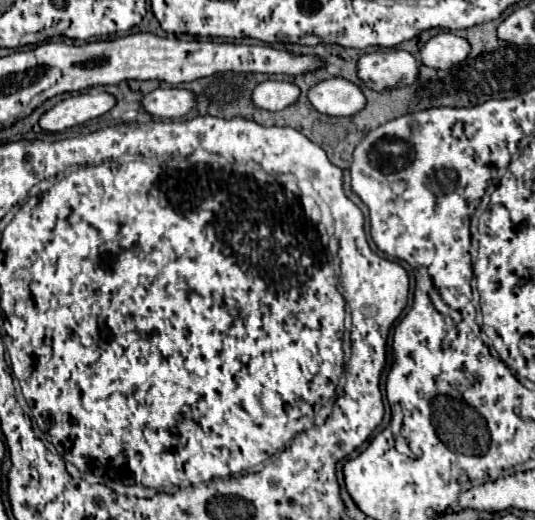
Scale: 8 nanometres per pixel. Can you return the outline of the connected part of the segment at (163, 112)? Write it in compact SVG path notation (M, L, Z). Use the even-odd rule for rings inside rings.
M178 87L156 89L144 97L142 105L150 115L174 119L174 117L186 115L196 107L196 93L188 89L178 89Z

